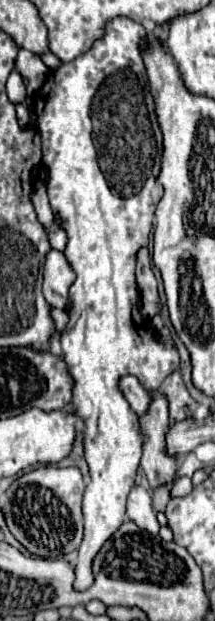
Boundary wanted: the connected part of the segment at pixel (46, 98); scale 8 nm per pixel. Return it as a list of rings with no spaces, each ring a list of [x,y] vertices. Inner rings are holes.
[[[115,17],[107,21],[103,37],[99,37],[87,53],[53,69],[47,83],[39,91],[39,99],[33,101],[37,129],[43,143],[43,169],[47,173],[45,185],[49,203],[53,213],[57,213],[63,221],[63,229],[69,237],[65,257],[77,273],[77,279],[69,291],[73,307],[69,311],[69,325],[61,333],[61,345],[63,359],[69,375],[73,377],[73,413],[85,425],[83,447],[91,473],[91,483],[83,495],[85,537],[79,547],[75,567],[75,589],[79,591],[91,587],[93,557],[125,521],[127,495],[135,485],[135,475],[143,453],[139,417],[119,389],[119,379],[125,375],[135,375],[147,391],[155,391],[167,375],[179,369],[179,353],[175,345],[171,341],[167,345],[159,345],[155,332],[147,321],[143,321],[135,281],[137,253],[141,247],[147,247],[153,213],[163,197],[163,187],[157,185],[163,157],[163,133],[157,123],[155,101],[149,93],[147,71],[139,53],[139,41],[145,35],[147,31],[143,25],[129,17]]]

